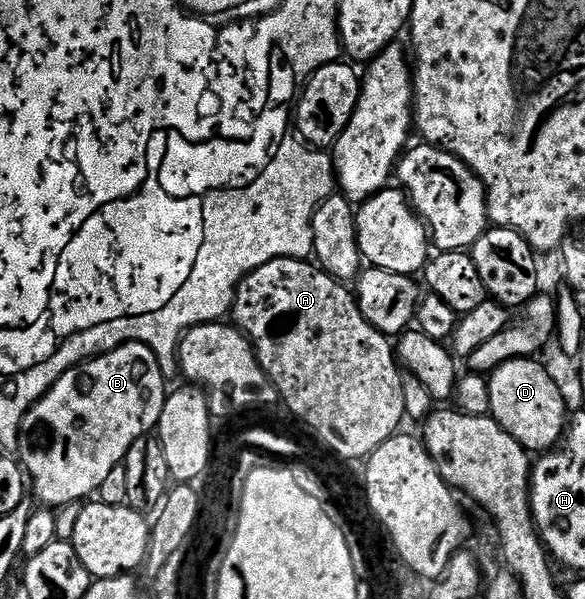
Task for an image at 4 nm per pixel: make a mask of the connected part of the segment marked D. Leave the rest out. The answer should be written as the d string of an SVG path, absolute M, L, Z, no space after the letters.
M535 358L510 360L490 373L488 384L490 416L531 454L546 454L562 441L569 423L563 392Z

